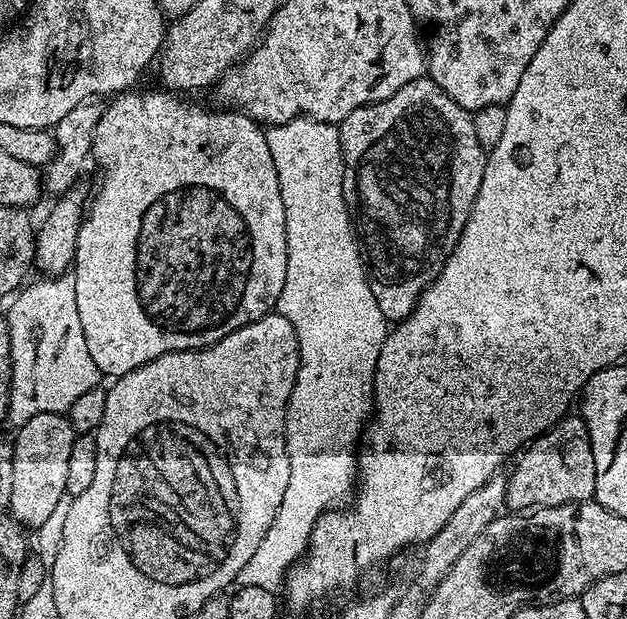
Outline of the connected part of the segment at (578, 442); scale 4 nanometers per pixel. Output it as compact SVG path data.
M582 417L571 418L560 419L514 460L515 472L506 476L506 506L512 512L519 513L524 509L566 503L583 503L594 496L595 466L587 426Z

